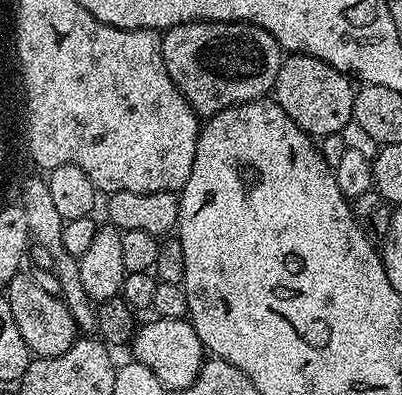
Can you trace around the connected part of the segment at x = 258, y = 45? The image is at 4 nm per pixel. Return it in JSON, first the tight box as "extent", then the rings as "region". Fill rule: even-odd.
{"extent":[161,20,285,118],"region":[[[190,20],[187,24],[166,29],[161,39],[163,61],[165,70],[169,70],[169,78],[189,102],[191,109],[203,118],[216,116],[234,104],[248,104],[250,100],[266,97],[274,89],[275,79],[285,59],[284,49],[280,48],[269,30],[238,20]]]}

